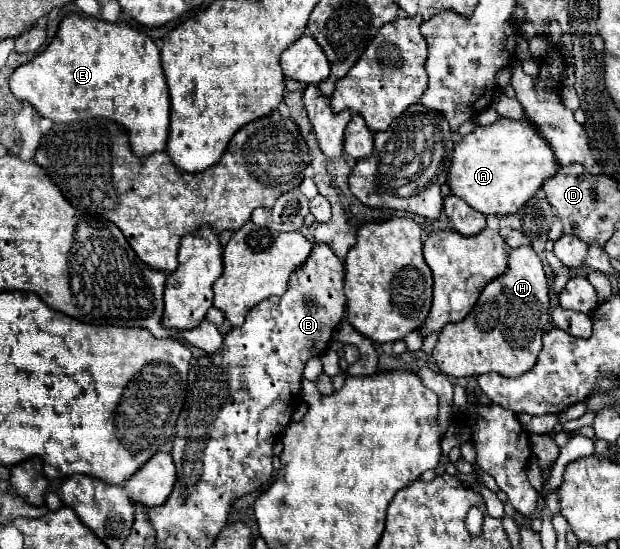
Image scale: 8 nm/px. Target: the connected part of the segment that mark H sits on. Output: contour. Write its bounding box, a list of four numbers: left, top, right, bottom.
[432,248,550,378]

